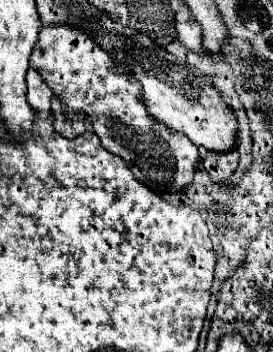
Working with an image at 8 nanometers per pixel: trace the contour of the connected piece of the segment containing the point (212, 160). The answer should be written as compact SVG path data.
M232 148L232 150L226 150L226 152L216 152L216 150L210 150L208 156L202 160L202 166L212 174L214 180L218 182L224 182L226 178L230 178L238 166L238 148Z

